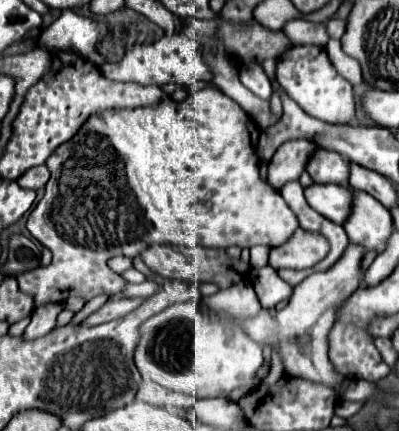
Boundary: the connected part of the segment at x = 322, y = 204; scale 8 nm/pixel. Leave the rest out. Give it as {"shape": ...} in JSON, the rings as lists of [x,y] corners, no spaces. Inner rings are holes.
{"shape":[[[310,184],[304,188],[308,204],[326,216],[328,220],[336,224],[344,224],[344,220],[350,214],[350,204],[352,204],[352,192],[344,186],[334,186],[334,184]]]}

